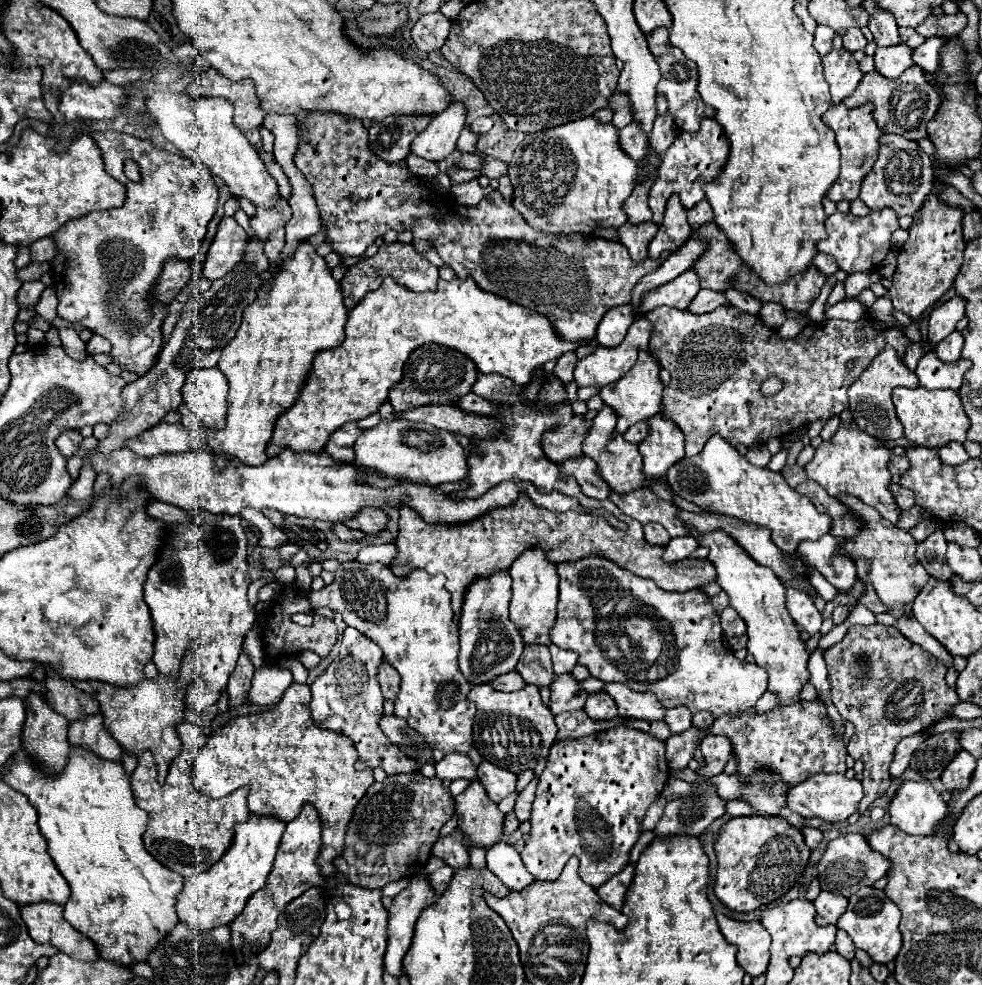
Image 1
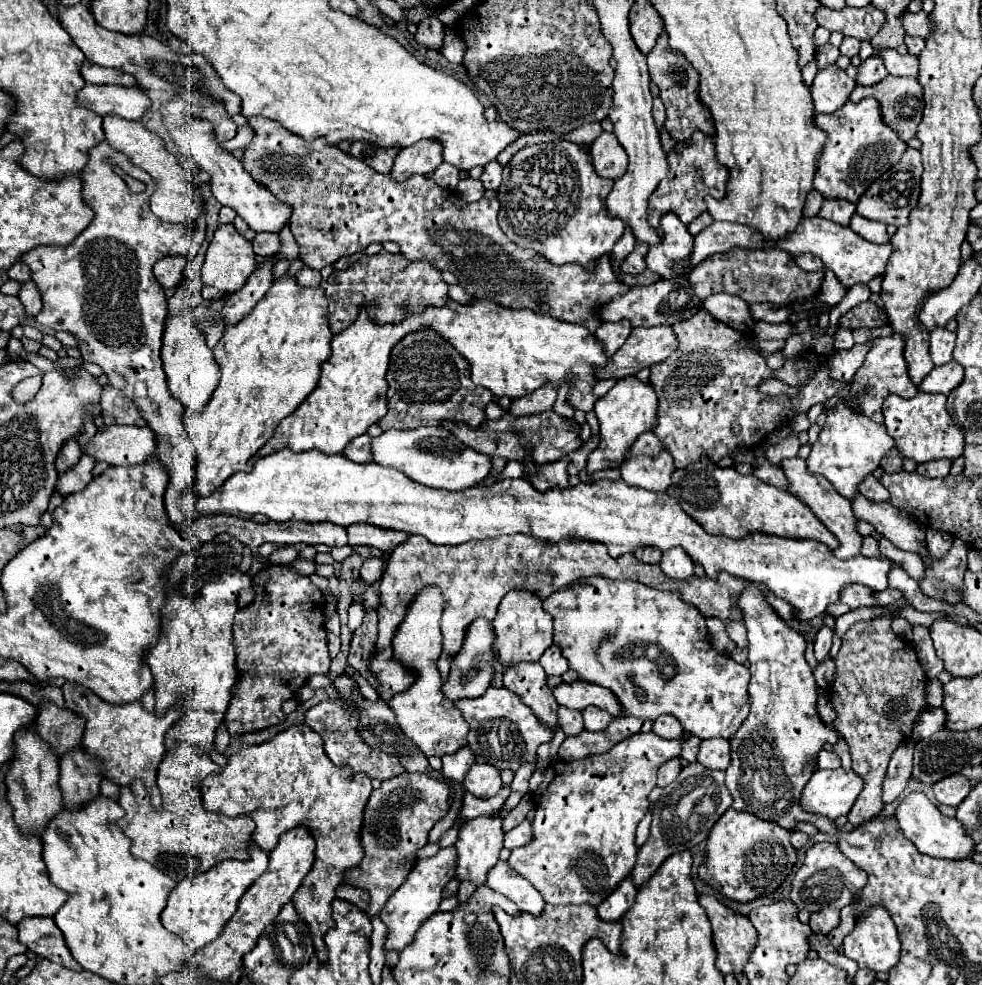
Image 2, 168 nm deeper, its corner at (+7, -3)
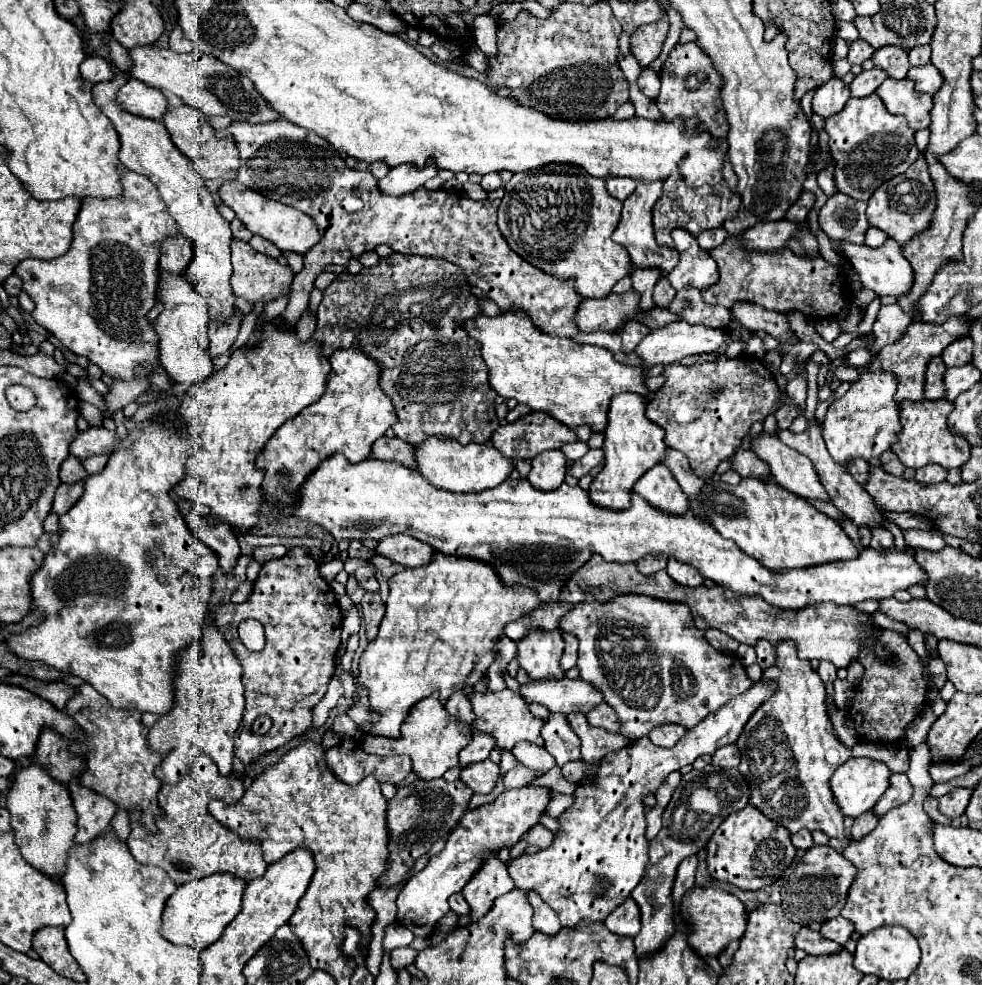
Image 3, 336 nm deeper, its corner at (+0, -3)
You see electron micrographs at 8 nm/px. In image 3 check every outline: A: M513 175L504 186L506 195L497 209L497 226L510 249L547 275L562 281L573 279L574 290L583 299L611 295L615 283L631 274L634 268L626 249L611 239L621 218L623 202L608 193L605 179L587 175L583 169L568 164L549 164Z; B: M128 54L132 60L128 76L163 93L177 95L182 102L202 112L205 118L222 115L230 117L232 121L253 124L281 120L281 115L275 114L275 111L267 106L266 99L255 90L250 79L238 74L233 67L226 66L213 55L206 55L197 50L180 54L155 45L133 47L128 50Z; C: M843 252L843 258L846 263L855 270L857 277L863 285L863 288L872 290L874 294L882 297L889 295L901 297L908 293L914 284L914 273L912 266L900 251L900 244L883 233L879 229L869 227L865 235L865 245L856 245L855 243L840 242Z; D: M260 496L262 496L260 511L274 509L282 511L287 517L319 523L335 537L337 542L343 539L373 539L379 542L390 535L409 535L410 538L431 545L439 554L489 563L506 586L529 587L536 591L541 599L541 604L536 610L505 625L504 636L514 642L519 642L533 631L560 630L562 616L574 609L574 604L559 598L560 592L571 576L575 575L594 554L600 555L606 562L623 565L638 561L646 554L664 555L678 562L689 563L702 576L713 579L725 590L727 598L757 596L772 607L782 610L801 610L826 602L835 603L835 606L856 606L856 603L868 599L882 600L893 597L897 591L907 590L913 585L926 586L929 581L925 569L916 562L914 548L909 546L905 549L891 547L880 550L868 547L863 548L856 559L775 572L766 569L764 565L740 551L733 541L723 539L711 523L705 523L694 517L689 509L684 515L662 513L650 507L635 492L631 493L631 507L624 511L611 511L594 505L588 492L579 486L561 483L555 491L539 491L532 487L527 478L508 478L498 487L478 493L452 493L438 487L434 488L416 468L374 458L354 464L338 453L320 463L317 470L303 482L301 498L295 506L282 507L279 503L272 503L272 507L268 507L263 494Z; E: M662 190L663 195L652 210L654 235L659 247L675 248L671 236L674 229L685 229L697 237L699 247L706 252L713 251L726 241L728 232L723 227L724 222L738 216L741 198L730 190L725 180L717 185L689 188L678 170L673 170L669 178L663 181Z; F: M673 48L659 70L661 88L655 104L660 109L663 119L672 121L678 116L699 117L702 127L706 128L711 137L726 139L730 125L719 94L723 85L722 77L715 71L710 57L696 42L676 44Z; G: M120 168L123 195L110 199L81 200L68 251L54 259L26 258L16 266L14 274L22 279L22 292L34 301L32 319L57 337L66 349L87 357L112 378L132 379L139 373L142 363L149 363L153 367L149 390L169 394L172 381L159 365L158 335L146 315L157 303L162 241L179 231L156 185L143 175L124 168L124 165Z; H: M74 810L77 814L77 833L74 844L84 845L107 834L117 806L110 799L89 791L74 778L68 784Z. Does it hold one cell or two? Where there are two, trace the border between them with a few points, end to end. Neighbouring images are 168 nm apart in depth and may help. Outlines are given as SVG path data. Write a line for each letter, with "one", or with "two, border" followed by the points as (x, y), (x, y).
A: one
B: one
C: two, border (888, 237), (882, 244), (876, 247), (865, 244)
D: one
E: two, border (722, 226), (706, 229), (697, 238)
F: one
G: one
H: one

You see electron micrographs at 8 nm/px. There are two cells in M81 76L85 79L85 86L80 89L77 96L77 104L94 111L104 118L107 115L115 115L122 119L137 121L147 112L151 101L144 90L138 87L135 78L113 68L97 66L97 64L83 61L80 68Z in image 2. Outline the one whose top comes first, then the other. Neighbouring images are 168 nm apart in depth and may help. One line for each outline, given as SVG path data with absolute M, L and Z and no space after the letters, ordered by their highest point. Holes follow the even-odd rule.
M83 61L80 68L81 76L86 84L121 85L122 87L137 87L135 78L113 68L97 66L97 64Z
M85 84L76 95L77 104L94 111L102 118L115 115L137 121L151 105L149 97L138 86Z

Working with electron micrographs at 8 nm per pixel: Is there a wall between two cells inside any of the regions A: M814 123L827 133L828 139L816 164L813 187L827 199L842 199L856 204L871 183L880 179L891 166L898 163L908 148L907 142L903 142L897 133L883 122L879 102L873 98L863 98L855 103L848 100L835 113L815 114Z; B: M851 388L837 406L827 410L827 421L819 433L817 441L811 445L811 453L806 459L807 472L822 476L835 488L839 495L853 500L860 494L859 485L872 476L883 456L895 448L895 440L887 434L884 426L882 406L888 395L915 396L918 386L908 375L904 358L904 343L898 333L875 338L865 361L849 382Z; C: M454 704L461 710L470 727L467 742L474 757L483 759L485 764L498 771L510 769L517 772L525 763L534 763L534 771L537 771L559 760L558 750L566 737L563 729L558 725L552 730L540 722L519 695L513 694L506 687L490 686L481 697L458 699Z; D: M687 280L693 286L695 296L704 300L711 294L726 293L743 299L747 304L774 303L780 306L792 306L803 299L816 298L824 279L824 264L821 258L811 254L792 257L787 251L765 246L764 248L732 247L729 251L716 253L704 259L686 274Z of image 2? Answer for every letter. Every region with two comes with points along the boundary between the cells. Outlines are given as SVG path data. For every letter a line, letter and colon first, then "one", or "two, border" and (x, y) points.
A: one
B: two, border (841, 400), (858, 413), (883, 424)
C: two, border (554, 730), (552, 738), (548, 742), (543, 742), (536, 749), (534, 763)
D: two, border (794, 258), (796, 263), (804, 270), (823, 270)

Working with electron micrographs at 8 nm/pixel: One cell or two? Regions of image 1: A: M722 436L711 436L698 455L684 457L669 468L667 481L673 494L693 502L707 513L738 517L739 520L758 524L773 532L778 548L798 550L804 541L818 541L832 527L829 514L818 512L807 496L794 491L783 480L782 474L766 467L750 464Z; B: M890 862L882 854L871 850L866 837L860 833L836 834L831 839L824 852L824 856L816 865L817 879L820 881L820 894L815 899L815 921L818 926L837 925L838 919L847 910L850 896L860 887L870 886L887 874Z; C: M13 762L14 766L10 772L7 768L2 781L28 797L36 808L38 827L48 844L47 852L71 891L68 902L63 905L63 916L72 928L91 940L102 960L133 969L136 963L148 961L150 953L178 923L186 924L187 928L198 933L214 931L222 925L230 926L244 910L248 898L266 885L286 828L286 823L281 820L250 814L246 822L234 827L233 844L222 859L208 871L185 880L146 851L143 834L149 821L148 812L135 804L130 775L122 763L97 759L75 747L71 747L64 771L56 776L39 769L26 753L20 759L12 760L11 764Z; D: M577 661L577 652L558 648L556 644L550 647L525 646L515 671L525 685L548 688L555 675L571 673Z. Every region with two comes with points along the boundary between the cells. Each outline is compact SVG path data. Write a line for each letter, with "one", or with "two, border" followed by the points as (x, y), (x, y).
A: one
B: two, border (821, 891), (836, 891), (848, 899)
C: two, border (185, 880), (175, 897), (174, 910), (179, 922)
D: two, border (549, 647), (552, 669), (555, 674)

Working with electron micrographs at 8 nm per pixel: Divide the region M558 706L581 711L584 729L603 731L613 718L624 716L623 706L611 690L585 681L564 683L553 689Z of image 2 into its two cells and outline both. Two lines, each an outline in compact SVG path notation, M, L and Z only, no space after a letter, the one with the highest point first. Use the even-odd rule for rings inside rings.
M585 681L564 683L553 689L558 706L569 707L571 710L583 712L586 707L595 706L603 709L612 717L624 716L623 706L612 694L611 690Z
M589 706L582 712L584 719L584 729L587 731L603 731L613 721L612 715L599 707Z

